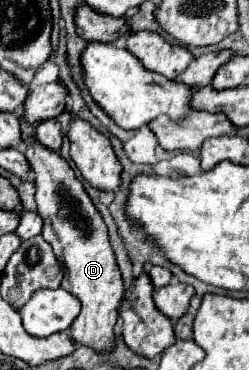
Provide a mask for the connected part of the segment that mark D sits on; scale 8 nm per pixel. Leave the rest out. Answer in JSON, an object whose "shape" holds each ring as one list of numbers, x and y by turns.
{"shape":[[23,124,23,142,27,146,25,156,35,172,35,200,39,206,37,212,45,220,41,236,53,246,61,264,67,268,61,288,77,296,81,302,81,312,71,326,71,338,75,342,105,352,113,346,117,306,123,298,123,280,115,262,113,248,109,244,107,226,99,210,93,206,83,184,77,180,69,162,57,152,49,152,49,148,33,140,35,128,37,124,33,124,33,128,29,128,29,124]]}

